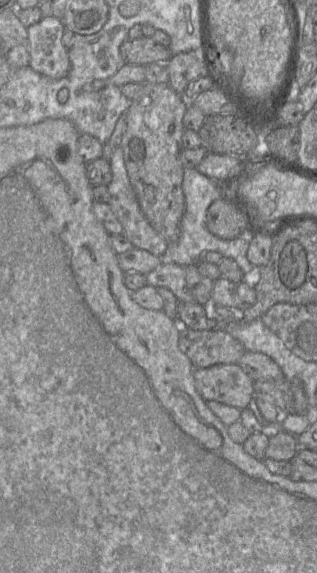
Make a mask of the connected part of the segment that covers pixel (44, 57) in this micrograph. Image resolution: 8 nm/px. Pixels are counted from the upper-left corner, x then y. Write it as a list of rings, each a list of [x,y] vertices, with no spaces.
[[[49,16],[27,28],[29,66],[37,73],[59,79],[70,70],[68,49],[62,42],[65,25],[61,19]]]

